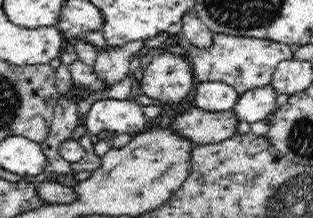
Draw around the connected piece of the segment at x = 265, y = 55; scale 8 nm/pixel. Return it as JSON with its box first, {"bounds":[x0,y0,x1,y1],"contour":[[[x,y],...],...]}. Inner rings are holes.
{"bounds":[187,34,293,95],"contour":[[[214,34],[213,44],[209,48],[187,47],[190,50],[189,62],[192,64],[196,83],[224,82],[239,95],[253,88],[268,86],[273,74],[276,73],[277,66],[285,60],[293,59],[289,45],[251,37],[239,38]]]}

